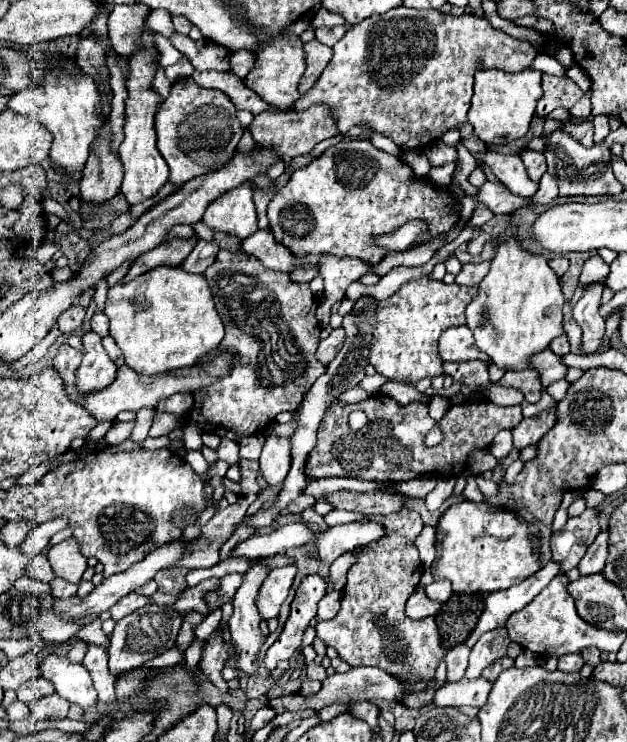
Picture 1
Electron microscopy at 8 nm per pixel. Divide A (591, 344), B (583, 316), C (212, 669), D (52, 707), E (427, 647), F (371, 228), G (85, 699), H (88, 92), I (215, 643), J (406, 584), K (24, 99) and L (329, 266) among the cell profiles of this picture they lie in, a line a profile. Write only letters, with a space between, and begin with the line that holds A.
A B
C I
D
E J
F
G
H K
L

